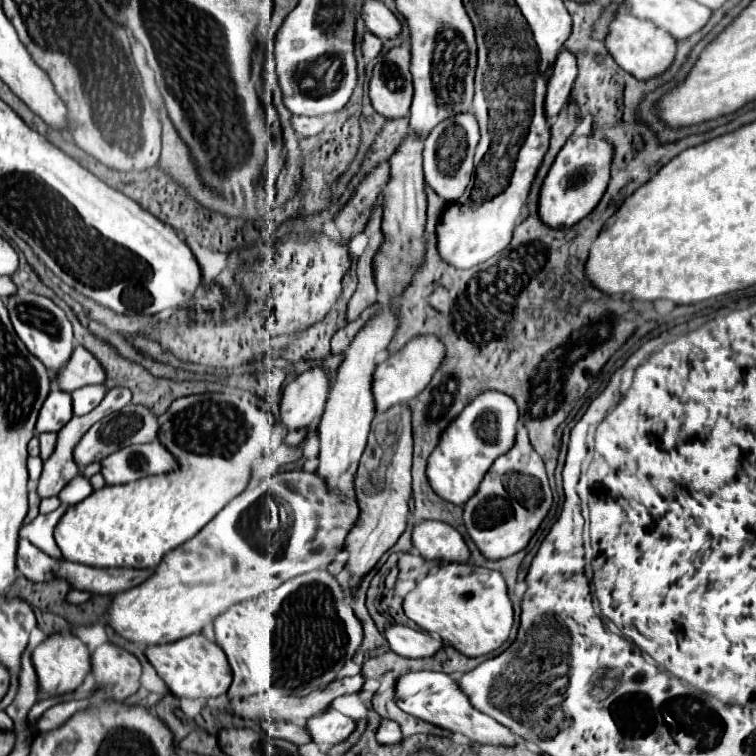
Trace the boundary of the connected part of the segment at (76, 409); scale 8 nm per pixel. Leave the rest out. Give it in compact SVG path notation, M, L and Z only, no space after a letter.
M91 385L91 387L81 387L71 393L73 397L73 413L75 415L87 415L93 411L105 397L107 389L105 385Z

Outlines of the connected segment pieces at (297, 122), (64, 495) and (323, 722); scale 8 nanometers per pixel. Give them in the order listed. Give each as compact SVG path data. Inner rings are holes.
M293 117L291 119L291 125L295 129L297 135L317 135L323 131L323 121L317 119L317 117Z
M84 476L75 477L61 491L61 495L57 495L65 505L75 505L81 499L89 497L95 489L91 487L89 479Z
M327 709L325 713L309 719L309 723L307 723L307 729L309 729L313 741L319 745L343 743L355 731L355 727L357 727L355 719L343 715L335 709Z

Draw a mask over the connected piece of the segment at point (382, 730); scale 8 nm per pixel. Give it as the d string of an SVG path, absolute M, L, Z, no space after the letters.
M383 719L381 721L381 727L377 731L377 739L383 745L395 745L395 743L401 743L403 741L403 735L401 735L401 729L399 729L397 723L393 723L389 719Z

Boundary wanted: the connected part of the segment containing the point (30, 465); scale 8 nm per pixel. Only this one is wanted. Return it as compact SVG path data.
M29 456L27 460L27 469L29 474L29 481L31 481L31 485L35 487L35 483L39 481L39 475L41 475L43 469L43 461L41 457Z

